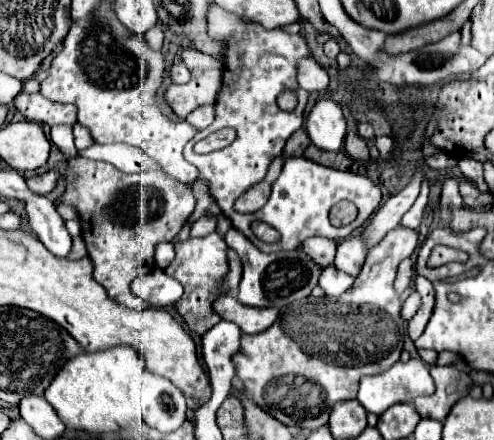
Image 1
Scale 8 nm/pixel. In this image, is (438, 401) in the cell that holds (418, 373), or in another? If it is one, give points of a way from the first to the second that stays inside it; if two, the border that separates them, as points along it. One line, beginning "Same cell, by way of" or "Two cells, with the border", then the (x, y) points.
Two cells, with the border (412, 403), (416, 397), (432, 395), (435, 391), (435, 383), (430, 375), (430, 366)

